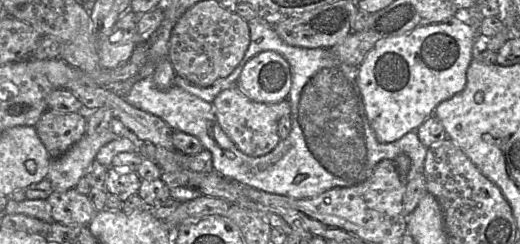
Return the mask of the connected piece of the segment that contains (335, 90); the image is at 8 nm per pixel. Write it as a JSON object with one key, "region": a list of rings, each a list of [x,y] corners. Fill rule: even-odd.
{"region":[[[260,19],[248,22],[248,25],[250,31],[249,46],[239,65],[226,78],[218,80],[209,87],[199,87],[180,75],[176,75],[174,79],[175,85],[168,90],[162,91],[155,86],[152,76],[149,76],[134,83],[126,96],[126,101],[140,110],[161,118],[174,131],[181,131],[198,138],[204,149],[211,152],[213,170],[219,175],[271,194],[294,199],[306,199],[315,197],[334,187],[355,186],[366,181],[381,160],[395,161],[400,154],[407,155],[411,160],[411,167],[403,176],[405,183],[412,180],[418,173],[423,172],[428,148],[420,142],[416,131],[410,131],[393,142],[381,143],[376,139],[366,117],[357,84],[358,67],[344,64],[333,55],[330,49],[290,46],[277,35],[272,26]],[[265,51],[277,52],[290,65],[292,83],[287,100],[291,108],[292,127],[288,137],[281,139],[270,153],[252,157],[241,152],[223,131],[212,103],[220,92],[237,83],[245,64],[252,57]]]}

